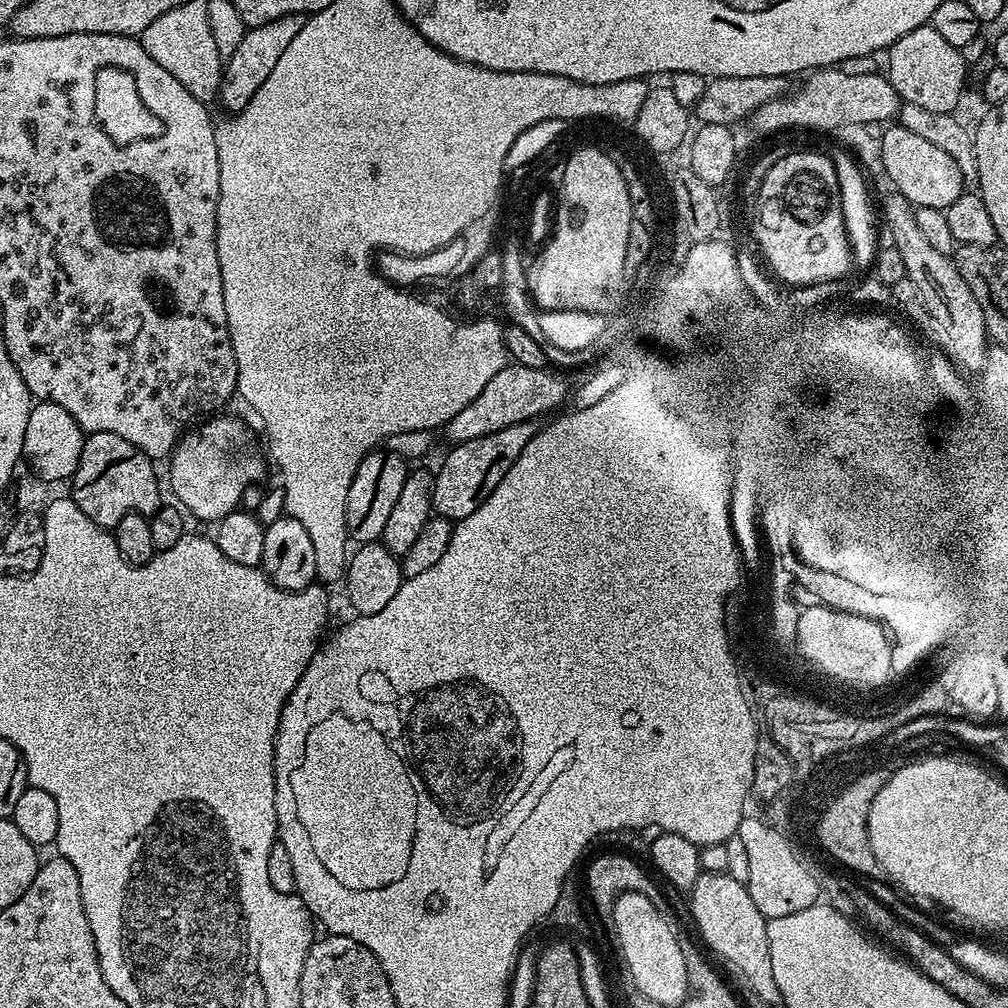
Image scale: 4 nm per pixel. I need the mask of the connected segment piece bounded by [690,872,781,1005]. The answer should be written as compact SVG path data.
M701 872L698 882L690 890L692 920L700 931L699 939L709 944L728 964L740 971L740 976L752 987L756 996L768 1004L781 1003L780 991L774 982L774 969L770 966L770 946L766 938L768 921L754 906L745 881L736 880L727 872Z

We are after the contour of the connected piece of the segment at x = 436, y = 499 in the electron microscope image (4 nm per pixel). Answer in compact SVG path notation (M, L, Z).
M531 420L506 426L506 430L494 430L494 434L482 434L482 438L470 438L470 442L462 442L449 447L448 457L440 469L435 469L432 482L432 510L437 516L445 516L453 522L462 518L470 518L486 498L506 478L506 470L518 462L522 450L526 450L526 442L530 442L538 431Z

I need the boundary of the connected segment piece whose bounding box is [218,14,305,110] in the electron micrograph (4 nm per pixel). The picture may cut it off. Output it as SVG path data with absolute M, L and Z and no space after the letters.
M297 14L271 20L266 22L266 26L248 28L245 36L237 42L232 57L229 60L227 57L226 67L223 69L220 81L219 103L222 102L226 107L232 108L228 110L239 110L246 107L250 98L254 98L254 94L262 86L262 82L266 82L266 78L270 78L274 66L278 66L278 58L282 58L282 50L286 50L286 46L290 46L290 42L298 34L298 30L302 30L304 21L305 17Z

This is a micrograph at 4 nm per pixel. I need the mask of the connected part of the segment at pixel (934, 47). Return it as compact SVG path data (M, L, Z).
M930 26L910 30L892 47L887 49L888 81L905 104L922 106L935 112L955 113L960 104L960 95L964 92L964 53L959 48L950 46L950 42L942 39L942 34Z

